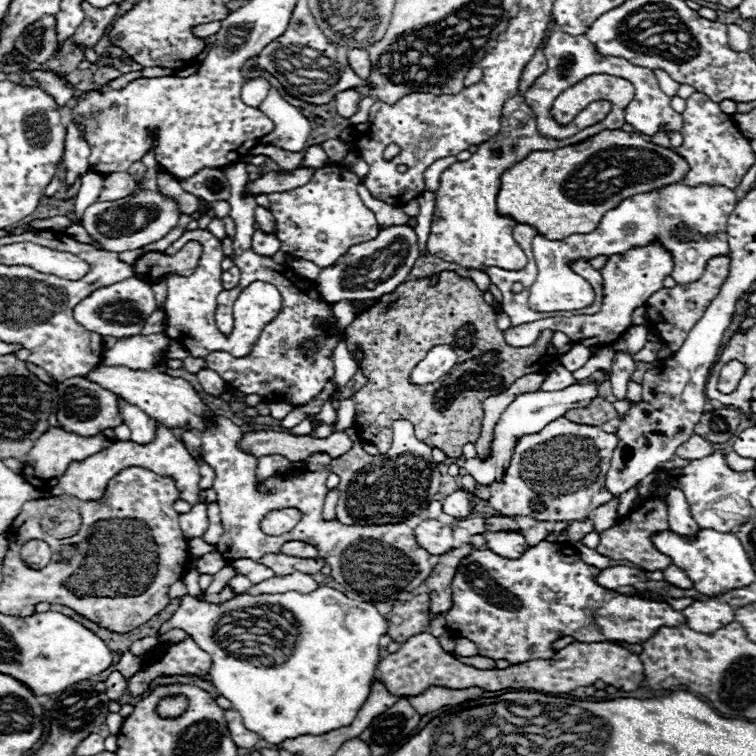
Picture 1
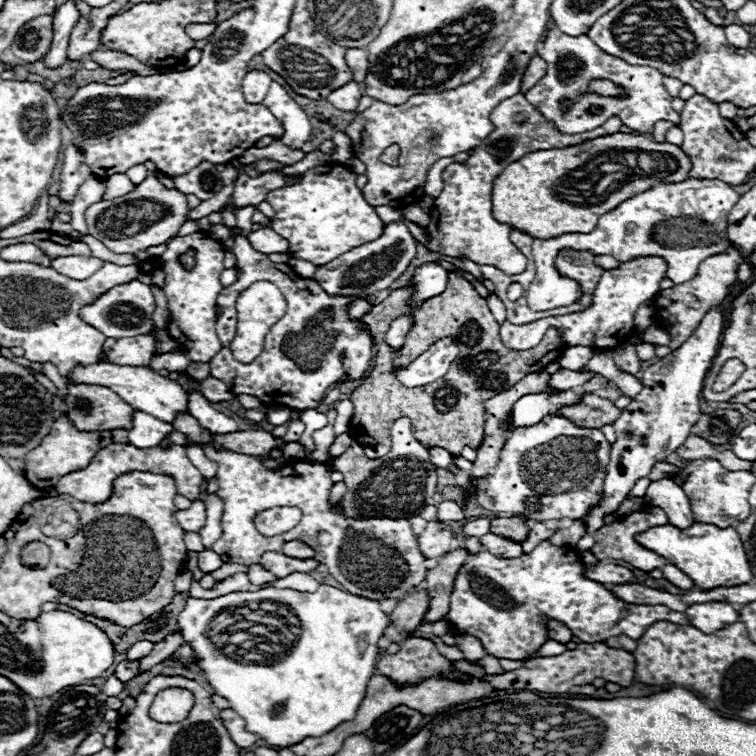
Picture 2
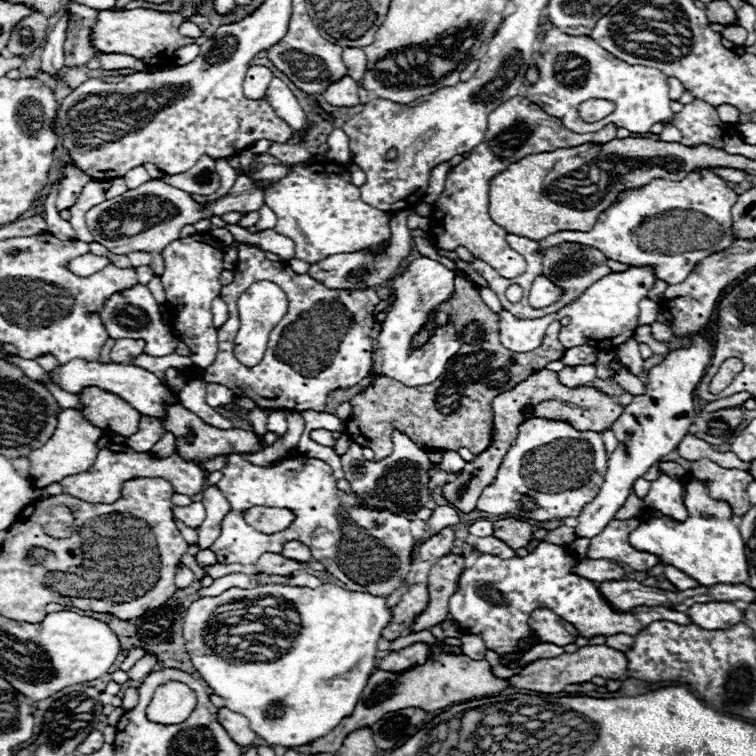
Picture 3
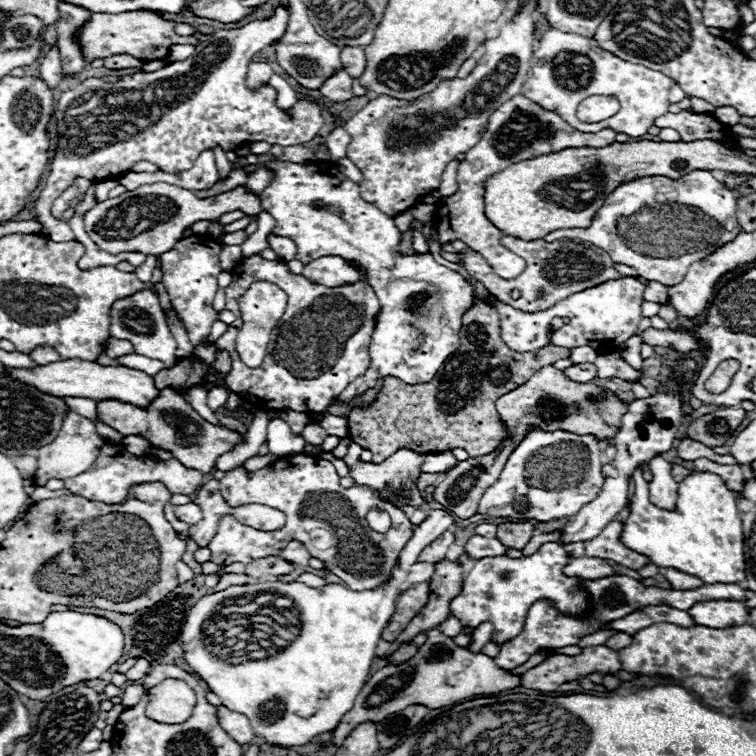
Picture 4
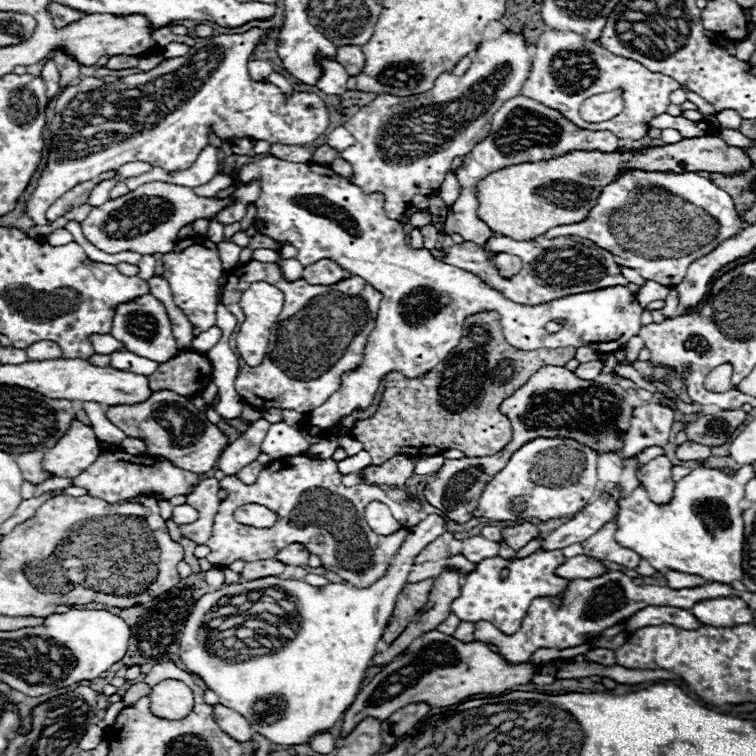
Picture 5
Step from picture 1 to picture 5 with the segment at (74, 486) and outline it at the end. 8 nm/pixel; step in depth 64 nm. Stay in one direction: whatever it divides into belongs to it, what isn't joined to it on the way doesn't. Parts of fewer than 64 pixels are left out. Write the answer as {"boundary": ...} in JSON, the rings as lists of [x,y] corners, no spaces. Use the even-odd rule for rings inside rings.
{"boundary":[[[102,452],[88,470],[84,470],[80,476],[74,478],[74,486],[88,488],[90,496],[98,496],[114,504],[120,500],[130,500],[140,494],[152,494],[152,492],[160,500],[170,500],[172,496],[188,494],[198,484],[198,480],[200,476],[196,472],[176,468],[170,462],[160,462],[150,456],[126,456],[126,454],[120,456],[118,452],[116,454]]]}

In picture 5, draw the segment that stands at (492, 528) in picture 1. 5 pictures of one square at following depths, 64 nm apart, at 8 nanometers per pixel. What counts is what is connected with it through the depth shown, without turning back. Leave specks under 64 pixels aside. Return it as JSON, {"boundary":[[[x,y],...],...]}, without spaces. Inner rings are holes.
{"boundary":[[[524,522],[520,526],[512,526],[512,528],[504,528],[504,544],[508,544],[514,550],[520,550],[522,546],[526,546],[530,540],[538,538],[538,528],[530,522]]]}

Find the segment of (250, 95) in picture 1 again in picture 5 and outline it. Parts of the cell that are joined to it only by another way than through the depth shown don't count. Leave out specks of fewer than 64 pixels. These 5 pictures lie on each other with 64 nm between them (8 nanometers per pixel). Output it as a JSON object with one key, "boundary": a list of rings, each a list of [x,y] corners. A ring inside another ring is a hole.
{"boundary":[[[250,62],[248,72],[252,80],[266,80],[266,76],[272,72],[272,66],[268,62]]]}

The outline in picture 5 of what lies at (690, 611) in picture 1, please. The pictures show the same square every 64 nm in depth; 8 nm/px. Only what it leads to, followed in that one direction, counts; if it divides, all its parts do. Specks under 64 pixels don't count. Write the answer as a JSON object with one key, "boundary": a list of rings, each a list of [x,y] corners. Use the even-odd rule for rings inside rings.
{"boundary":[[[734,596],[734,598],[712,598],[712,600],[700,600],[692,606],[692,614],[700,618],[706,626],[740,626],[750,624],[754,612],[750,606]]]}

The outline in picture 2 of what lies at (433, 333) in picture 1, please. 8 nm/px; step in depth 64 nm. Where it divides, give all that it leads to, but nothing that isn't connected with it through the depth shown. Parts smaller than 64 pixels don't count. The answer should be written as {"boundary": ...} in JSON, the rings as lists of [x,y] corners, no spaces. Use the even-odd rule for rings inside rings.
{"boundary":[[[450,272],[448,288],[444,294],[428,300],[420,310],[416,310],[416,324],[406,336],[406,344],[400,352],[392,354],[388,344],[384,342],[384,334],[392,322],[392,318],[400,316],[406,310],[406,300],[410,298],[410,288],[394,290],[382,304],[372,306],[368,314],[362,316],[362,322],[368,324],[372,338],[378,346],[376,362],[370,370],[368,380],[356,388],[350,396],[354,402],[354,416],[350,420],[350,436],[362,444],[372,446],[376,456],[382,458],[390,452],[390,426],[394,420],[406,416],[412,422],[412,434],[418,442],[432,448],[444,448],[450,454],[460,454],[464,446],[478,450],[484,440],[484,424],[486,424],[486,408],[484,402],[508,388],[512,388],[526,374],[542,372],[546,364],[554,362],[562,354],[562,340],[558,336],[558,328],[550,328],[542,342],[528,352],[512,352],[504,348],[498,336],[498,322],[486,306],[486,300],[474,290],[474,286],[456,272]],[[452,336],[460,346],[460,356],[454,360],[450,370],[436,380],[434,384],[420,388],[402,386],[394,374],[392,366],[400,366],[404,362],[412,362],[420,352],[428,350],[432,342],[438,338]]]}

